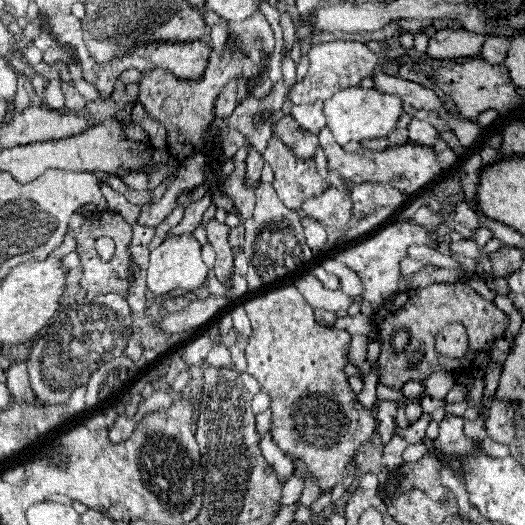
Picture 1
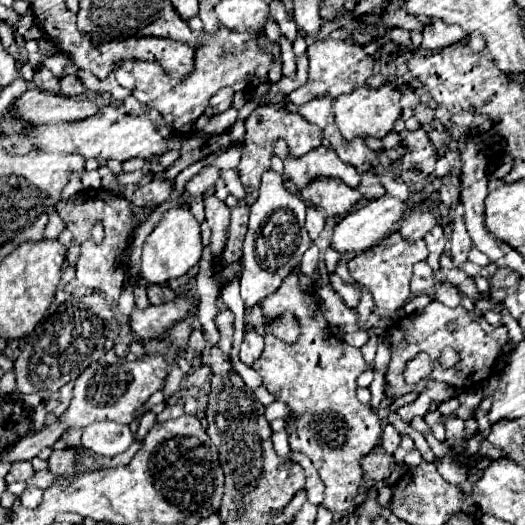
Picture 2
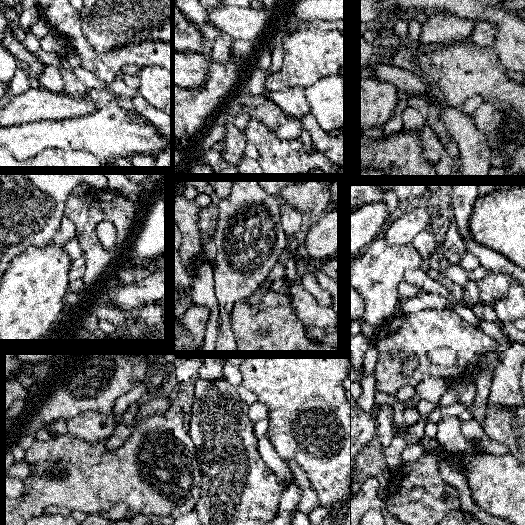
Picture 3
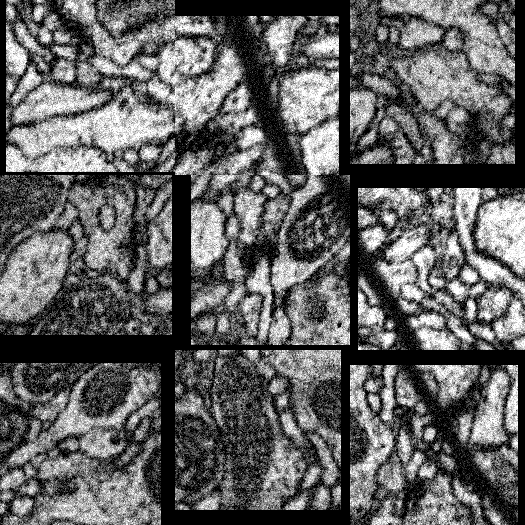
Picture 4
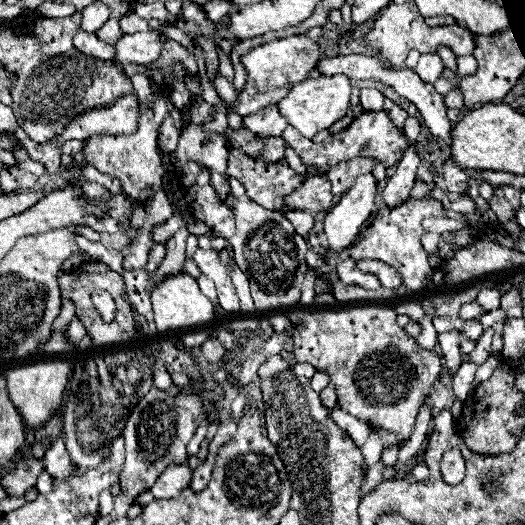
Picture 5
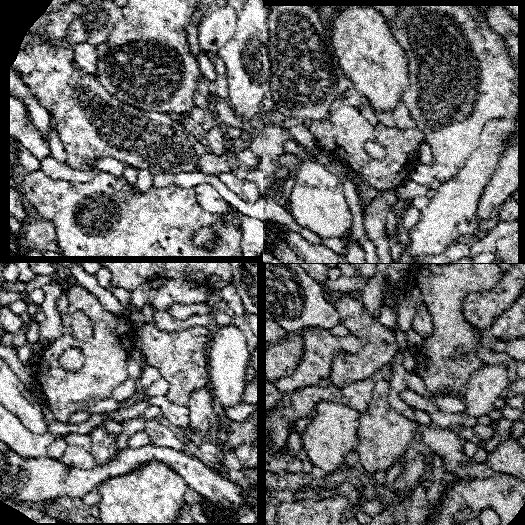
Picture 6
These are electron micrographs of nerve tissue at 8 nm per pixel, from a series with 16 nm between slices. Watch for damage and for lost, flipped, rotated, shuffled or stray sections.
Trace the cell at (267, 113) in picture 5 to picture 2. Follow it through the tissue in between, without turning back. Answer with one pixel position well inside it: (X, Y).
(320, 112)

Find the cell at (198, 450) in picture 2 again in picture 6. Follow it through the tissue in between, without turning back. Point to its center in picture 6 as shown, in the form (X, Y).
(161, 74)

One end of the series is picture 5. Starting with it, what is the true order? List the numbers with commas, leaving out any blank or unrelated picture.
5, 1, 3, 4, 6, 2

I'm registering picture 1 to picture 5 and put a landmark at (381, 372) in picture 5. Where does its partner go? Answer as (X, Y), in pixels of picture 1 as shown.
(317, 414)

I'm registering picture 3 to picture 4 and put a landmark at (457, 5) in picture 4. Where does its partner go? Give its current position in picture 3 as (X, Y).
(485, 0)

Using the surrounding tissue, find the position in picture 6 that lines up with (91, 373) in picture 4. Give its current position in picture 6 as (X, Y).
(266, 70)

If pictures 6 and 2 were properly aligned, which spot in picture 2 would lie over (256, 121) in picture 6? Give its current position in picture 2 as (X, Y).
(161, 353)

